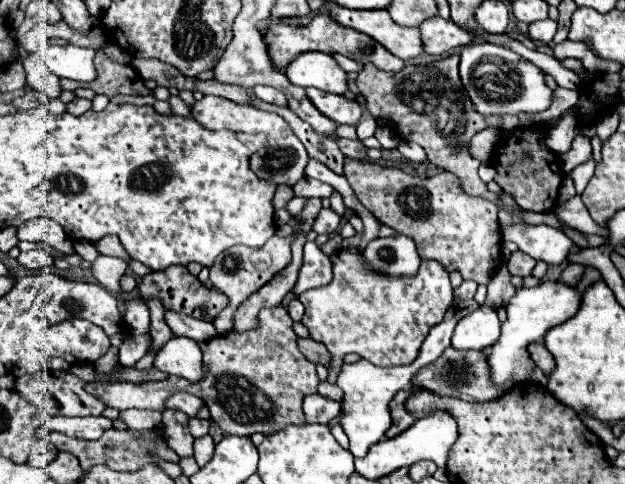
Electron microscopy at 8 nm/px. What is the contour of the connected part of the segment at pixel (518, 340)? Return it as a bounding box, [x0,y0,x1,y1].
[488,282,582,384]

